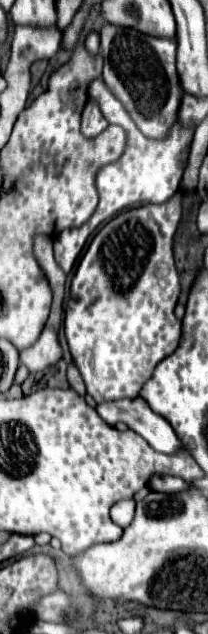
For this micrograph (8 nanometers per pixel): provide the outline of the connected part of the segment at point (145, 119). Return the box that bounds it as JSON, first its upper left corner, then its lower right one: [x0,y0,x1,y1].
[100,25,182,139]

